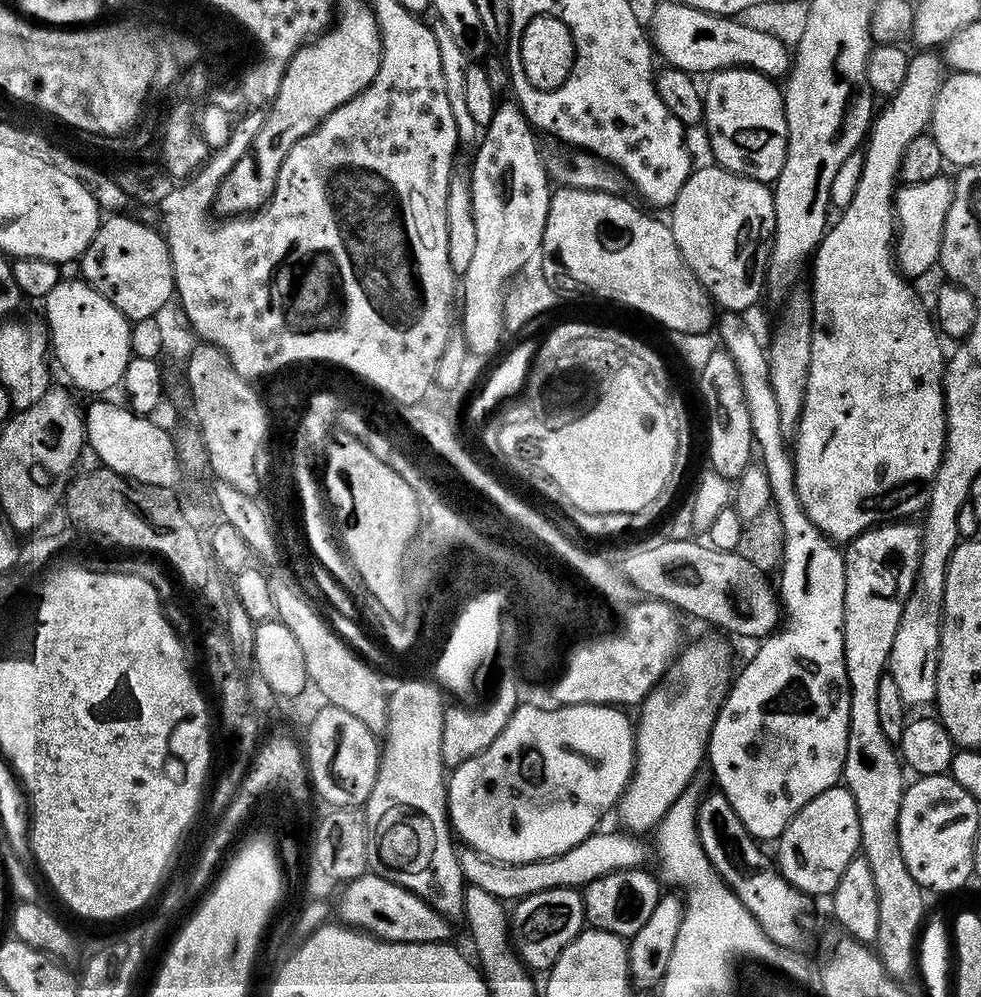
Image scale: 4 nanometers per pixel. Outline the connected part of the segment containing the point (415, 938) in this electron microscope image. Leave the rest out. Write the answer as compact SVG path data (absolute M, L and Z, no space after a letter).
M365 874L347 881L340 896L340 916L347 927L367 932L391 944L439 944L447 941L449 921L410 890L381 876Z

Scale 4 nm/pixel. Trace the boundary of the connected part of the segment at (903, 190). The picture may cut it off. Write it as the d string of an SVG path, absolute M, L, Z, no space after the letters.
M941 174L917 184L901 183L896 189L898 263L905 276L924 276L939 265L944 242L946 214L953 201L952 180Z

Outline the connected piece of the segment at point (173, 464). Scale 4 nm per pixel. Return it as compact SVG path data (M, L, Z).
M96 398L86 408L84 430L86 444L93 448L105 468L127 476L138 484L153 484L156 488L175 489L182 477L182 467L169 429L159 428L155 419L139 416L123 403L111 404L108 398Z

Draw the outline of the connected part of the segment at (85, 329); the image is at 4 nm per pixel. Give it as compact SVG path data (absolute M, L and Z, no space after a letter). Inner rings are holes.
M83 278L61 279L50 294L43 296L42 304L51 355L72 379L71 387L96 392L92 394L108 394L115 384L117 387L123 381L126 366L133 357L130 346L132 324L122 310L118 310L110 298L102 298L102 294L98 294L98 290L94 290Z

